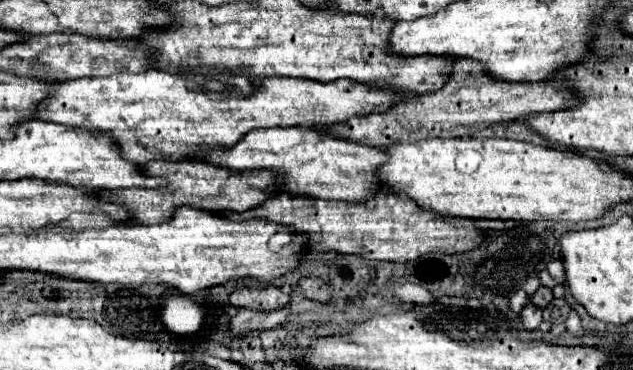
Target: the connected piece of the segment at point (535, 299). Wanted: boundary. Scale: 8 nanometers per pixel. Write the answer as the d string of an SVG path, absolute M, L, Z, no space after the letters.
M539 287L537 293L531 297L531 303L533 303L533 305L539 305L541 309L545 309L545 307L551 303L551 299L553 299L551 289L547 289L547 287Z

